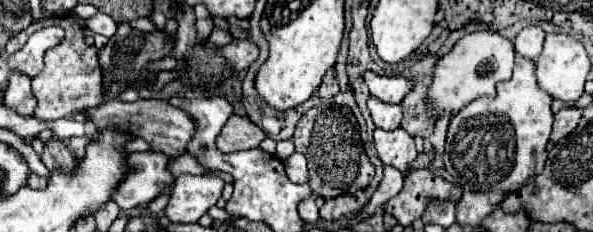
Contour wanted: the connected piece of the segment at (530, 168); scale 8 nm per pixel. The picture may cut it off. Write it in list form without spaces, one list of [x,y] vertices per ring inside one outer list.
[[[516,56],[514,76],[508,82],[498,82],[496,96],[494,98],[476,98],[472,104],[466,104],[452,120],[448,128],[446,138],[446,150],[444,150],[444,164],[446,172],[460,180],[464,188],[480,190],[480,192],[512,192],[526,184],[528,178],[536,172],[536,156],[546,150],[546,144],[550,140],[554,112],[552,112],[552,98],[546,94],[536,80],[534,74],[534,62],[530,58]]]

